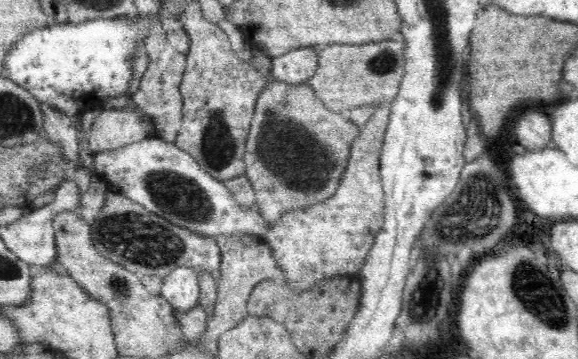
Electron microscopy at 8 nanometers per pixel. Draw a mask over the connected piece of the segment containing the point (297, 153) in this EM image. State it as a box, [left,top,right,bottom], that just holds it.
[245,56,362,224]

